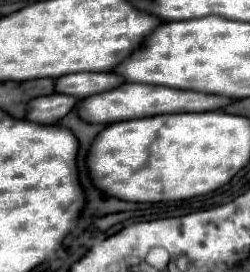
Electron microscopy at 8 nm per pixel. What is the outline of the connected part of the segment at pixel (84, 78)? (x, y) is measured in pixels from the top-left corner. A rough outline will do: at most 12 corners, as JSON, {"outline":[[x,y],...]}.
{"outline":[[71,73],[55,93],[85,99],[123,83],[115,73]]}

